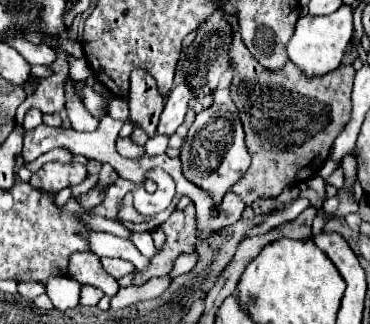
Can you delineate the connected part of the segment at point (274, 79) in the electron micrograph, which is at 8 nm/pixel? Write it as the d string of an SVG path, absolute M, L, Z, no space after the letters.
M232 28L228 62L234 72L230 84L232 102L238 108L246 134L246 148L252 156L248 172L234 184L232 192L252 206L256 198L274 198L286 186L308 180L328 160L338 132L342 132L350 120L354 68L350 64L340 64L330 76L318 80L306 80L290 62L286 62L282 70L270 72L262 68L242 44L238 28Z

